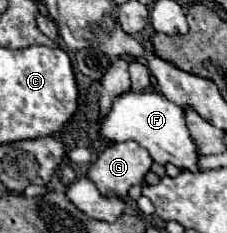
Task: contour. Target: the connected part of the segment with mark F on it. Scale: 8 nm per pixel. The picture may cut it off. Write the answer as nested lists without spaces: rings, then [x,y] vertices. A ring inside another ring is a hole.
[[[128,91],[120,95],[106,119],[100,119],[100,133],[110,141],[128,141],[134,139],[142,147],[148,149],[152,159],[160,165],[172,163],[182,171],[202,171],[198,165],[200,153],[196,151],[196,143],[186,127],[184,111],[158,93],[134,93]]]

